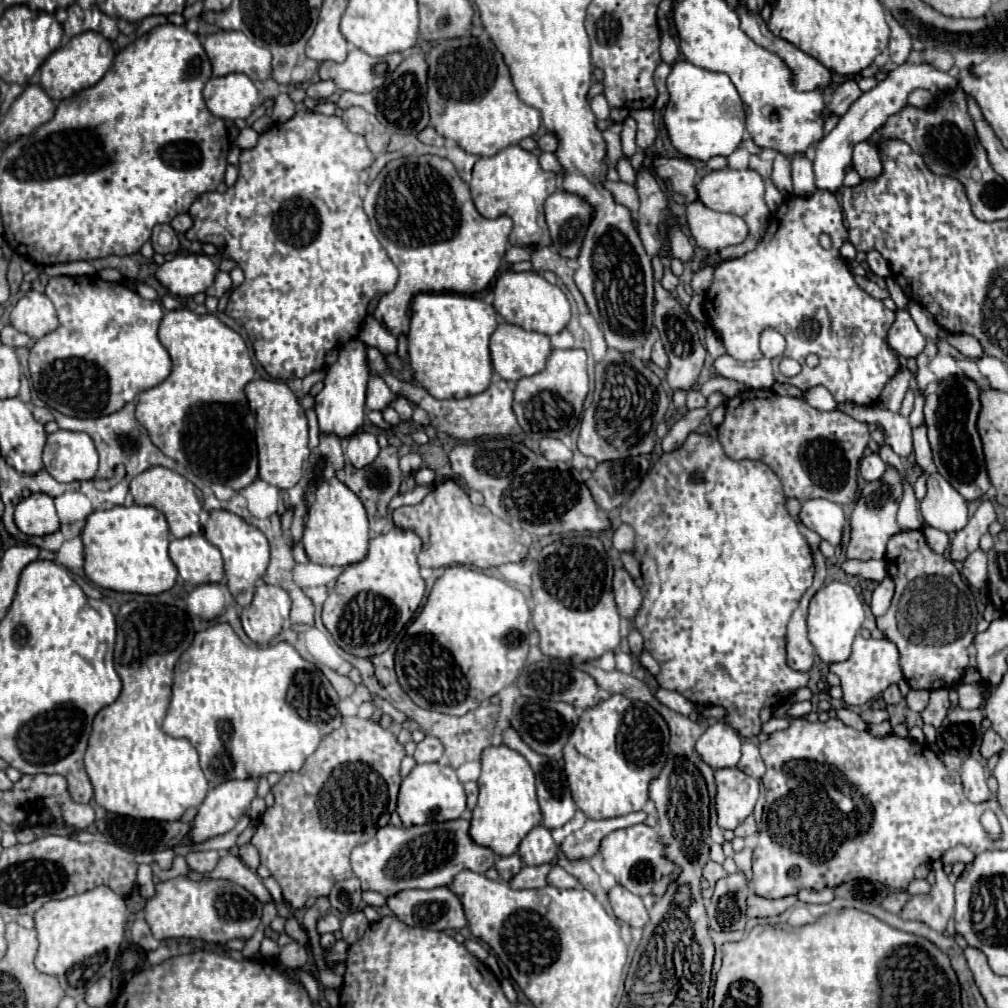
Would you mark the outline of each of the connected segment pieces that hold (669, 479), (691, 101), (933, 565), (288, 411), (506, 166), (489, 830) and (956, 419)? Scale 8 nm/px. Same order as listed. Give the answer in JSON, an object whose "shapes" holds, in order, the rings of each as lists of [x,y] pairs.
{"shapes":[[[[692,432],[678,450],[674,450],[670,454],[662,454],[660,460],[650,468],[650,472],[646,474],[646,478],[642,480],[638,490],[620,508],[620,520],[630,524],[636,532],[636,546],[634,546],[632,554],[640,562],[642,580],[644,580],[644,586],[642,586],[644,602],[642,602],[638,616],[634,618],[634,626],[644,636],[644,650],[648,650],[660,664],[660,674],[656,676],[658,684],[668,690],[678,690],[682,696],[686,696],[694,704],[724,706],[728,710],[726,722],[734,730],[738,730],[742,736],[758,736],[760,726],[762,726],[760,708],[780,704],[794,690],[808,684],[806,672],[796,672],[796,670],[788,668],[784,646],[786,646],[786,624],[788,624],[792,612],[796,610],[802,594],[812,584],[814,562],[812,562],[812,552],[810,552],[806,538],[800,534],[796,522],[790,518],[790,514],[786,510],[786,496],[782,492],[780,478],[764,462],[732,460],[724,454],[718,438],[714,438],[710,434]]],[[[678,60],[668,76],[670,100],[664,124],[672,146],[690,160],[708,162],[714,156],[730,156],[744,136],[744,106],[740,94],[726,74],[708,72],[686,60]]],[[[904,530],[888,540],[886,570],[896,584],[896,594],[892,598],[890,610],[884,616],[878,616],[876,624],[884,632],[884,636],[892,644],[896,644],[900,652],[900,666],[904,672],[904,680],[908,682],[910,688],[924,688],[924,690],[954,686],[956,682],[960,682],[964,670],[968,668],[968,646],[972,644],[976,634],[978,612],[976,612],[976,600],[968,584],[962,582],[956,564],[948,556],[936,554],[928,546],[922,530]]],[[[252,380],[246,386],[250,408],[256,412],[256,444],[260,460],[260,478],[280,490],[288,490],[302,478],[302,464],[310,458],[308,420],[294,392],[276,380]]],[[[518,144],[500,150],[490,158],[478,158],[472,170],[470,192],[476,210],[484,218],[510,216],[514,228],[510,234],[510,244],[514,246],[548,246],[550,234],[544,220],[544,202],[556,192],[556,174],[540,168],[538,156],[520,148]]],[[[504,744],[484,748],[478,788],[480,788],[478,804],[472,810],[472,820],[470,820],[472,840],[480,846],[492,848],[498,856],[516,854],[522,838],[542,822],[540,806],[536,800],[534,772],[528,766],[528,760],[520,752]]],[[[956,374],[938,380],[938,390],[926,396],[924,420],[928,428],[928,440],[934,456],[934,466],[938,472],[970,502],[986,494],[990,480],[986,474],[986,462],[982,452],[982,442],[978,434],[978,412],[980,412],[980,388],[966,374]]]]}

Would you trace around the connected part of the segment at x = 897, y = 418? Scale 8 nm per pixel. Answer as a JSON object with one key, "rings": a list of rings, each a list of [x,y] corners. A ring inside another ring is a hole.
{"rings":[[[852,402],[838,404],[838,410],[856,420],[862,420],[868,424],[878,424],[886,436],[886,444],[898,456],[906,458],[912,454],[912,428],[908,424],[908,418],[904,418],[896,412],[890,412],[886,408],[880,408],[880,406],[858,406]]]}

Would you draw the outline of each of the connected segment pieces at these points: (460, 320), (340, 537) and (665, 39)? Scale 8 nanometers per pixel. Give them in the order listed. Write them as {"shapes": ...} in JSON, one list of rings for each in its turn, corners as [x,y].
{"shapes":[[[[416,294],[408,330],[414,380],[434,398],[466,398],[484,392],[492,380],[488,340],[498,326],[494,306],[462,294]]],[[[338,478],[324,480],[314,490],[314,502],[308,508],[302,544],[310,562],[324,564],[324,566],[348,566],[366,556],[368,550],[366,508],[362,500]]],[[[662,31],[660,54],[662,54],[662,60],[664,60],[666,64],[674,64],[676,58],[678,58],[678,46],[676,46],[676,42],[670,38],[670,34],[668,34],[667,31]]]]}

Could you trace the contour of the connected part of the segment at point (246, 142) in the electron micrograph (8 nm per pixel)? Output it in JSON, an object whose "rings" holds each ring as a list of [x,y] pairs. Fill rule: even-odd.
{"rings":[[[244,128],[244,130],[240,130],[240,136],[236,140],[236,146],[240,146],[242,150],[254,148],[256,146],[256,140],[258,140],[258,134],[252,128]]]}

